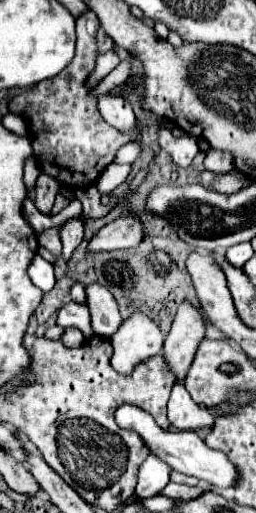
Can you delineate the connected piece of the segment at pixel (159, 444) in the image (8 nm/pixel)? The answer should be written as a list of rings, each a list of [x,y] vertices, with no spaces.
[[[119,406],[117,412],[115,412],[115,420],[121,428],[127,428],[127,430],[135,430],[143,440],[145,444],[149,446],[151,454],[159,456],[161,460],[165,460],[171,468],[175,468],[177,472],[183,472],[187,476],[195,476],[203,482],[209,482],[211,486],[217,486],[217,488],[233,488],[235,482],[239,482],[239,472],[235,470],[235,466],[231,466],[229,458],[223,454],[223,452],[217,452],[217,450],[211,450],[199,436],[197,432],[189,432],[189,430],[183,430],[183,432],[169,432],[169,430],[163,430],[155,424],[155,420],[151,418],[151,414],[147,414],[145,410],[137,408],[137,406]]]

